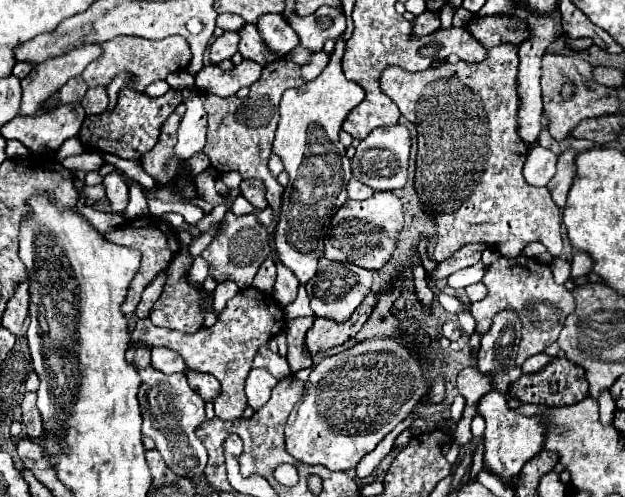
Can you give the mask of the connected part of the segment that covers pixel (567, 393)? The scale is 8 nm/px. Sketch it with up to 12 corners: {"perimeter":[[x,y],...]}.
{"perimeter":[[554,357],[510,387],[520,403],[562,407],[588,395],[582,367]]}

